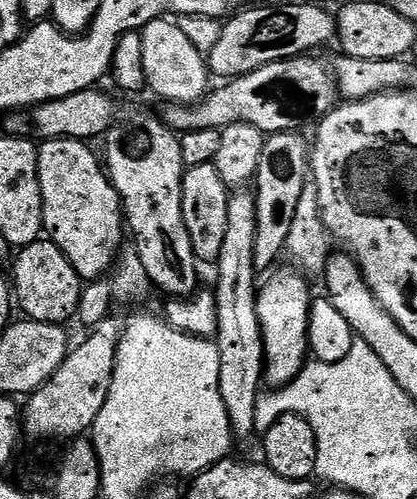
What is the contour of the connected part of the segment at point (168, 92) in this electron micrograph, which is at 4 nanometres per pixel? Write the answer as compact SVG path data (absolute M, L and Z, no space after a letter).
M161 19L150 22L140 33L142 39L142 59L148 63L148 83L149 90L156 89L160 97L165 97L165 102L177 105L194 105L205 100L209 92L208 77L210 70L205 54L194 45L179 29L177 22L172 19Z

